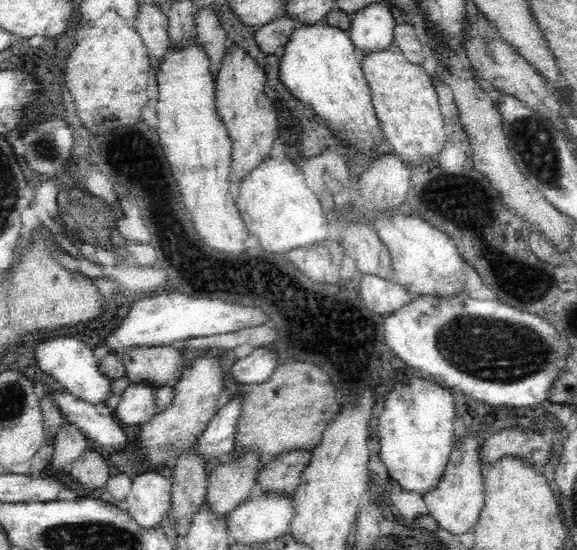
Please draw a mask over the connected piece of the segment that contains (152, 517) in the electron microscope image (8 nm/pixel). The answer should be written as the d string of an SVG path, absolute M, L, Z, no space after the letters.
M146 469L132 479L132 488L125 501L129 506L131 519L145 529L151 529L163 522L172 510L172 483L169 478L159 474L158 469Z

